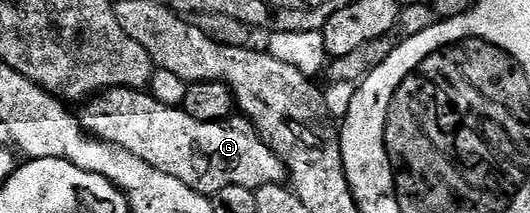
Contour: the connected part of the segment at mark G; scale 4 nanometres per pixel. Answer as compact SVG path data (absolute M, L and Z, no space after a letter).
M110 87L107 91L88 98L82 107L83 112L78 112L77 118L80 127L87 134L125 149L133 153L133 157L141 157L141 161L153 165L153 169L161 169L161 173L177 177L177 181L189 185L189 189L202 195L216 195L221 189L229 189L229 185L241 185L255 192L261 185L288 182L285 165L277 157L277 153L273 153L269 145L265 145L257 129L245 117L232 117L214 123L201 121L189 117L182 106L170 107L154 99L146 90L134 87Z

